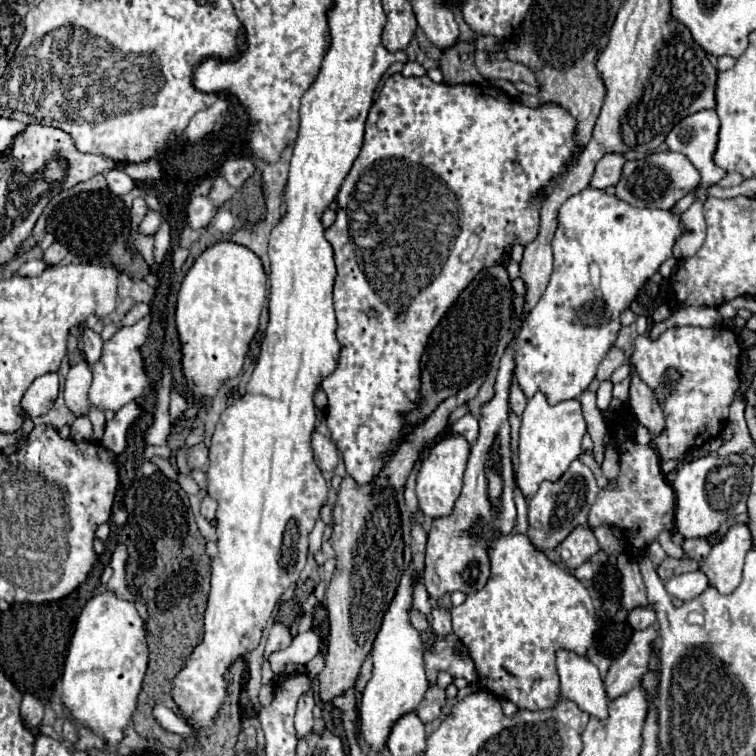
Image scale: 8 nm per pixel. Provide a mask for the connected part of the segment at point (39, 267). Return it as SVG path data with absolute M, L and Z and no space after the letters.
M28 260L26 264L20 266L18 274L20 274L20 276L38 276L38 274L44 272L44 268L46 268L44 260Z

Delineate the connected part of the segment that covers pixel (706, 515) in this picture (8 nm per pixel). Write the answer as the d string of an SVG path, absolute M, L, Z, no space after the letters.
M706 456L684 464L672 484L676 494L674 530L684 538L706 538L732 516L746 512L746 498L750 492L752 468L738 456Z

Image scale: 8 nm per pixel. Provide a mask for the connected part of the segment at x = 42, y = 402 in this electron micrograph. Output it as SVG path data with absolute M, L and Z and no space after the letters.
M54 372L44 374L44 376L36 378L32 382L32 386L26 390L26 394L22 398L22 408L26 410L26 414L30 418L42 416L54 406L58 392L60 392L58 374L54 374Z

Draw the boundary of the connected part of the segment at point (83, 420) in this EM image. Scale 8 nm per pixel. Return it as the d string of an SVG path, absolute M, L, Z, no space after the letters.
M84 414L84 416L76 416L76 420L74 420L74 424L70 426L72 428L72 438L74 440L90 440L92 438L92 434L94 434L94 430L92 430L92 422L88 420L88 416Z

